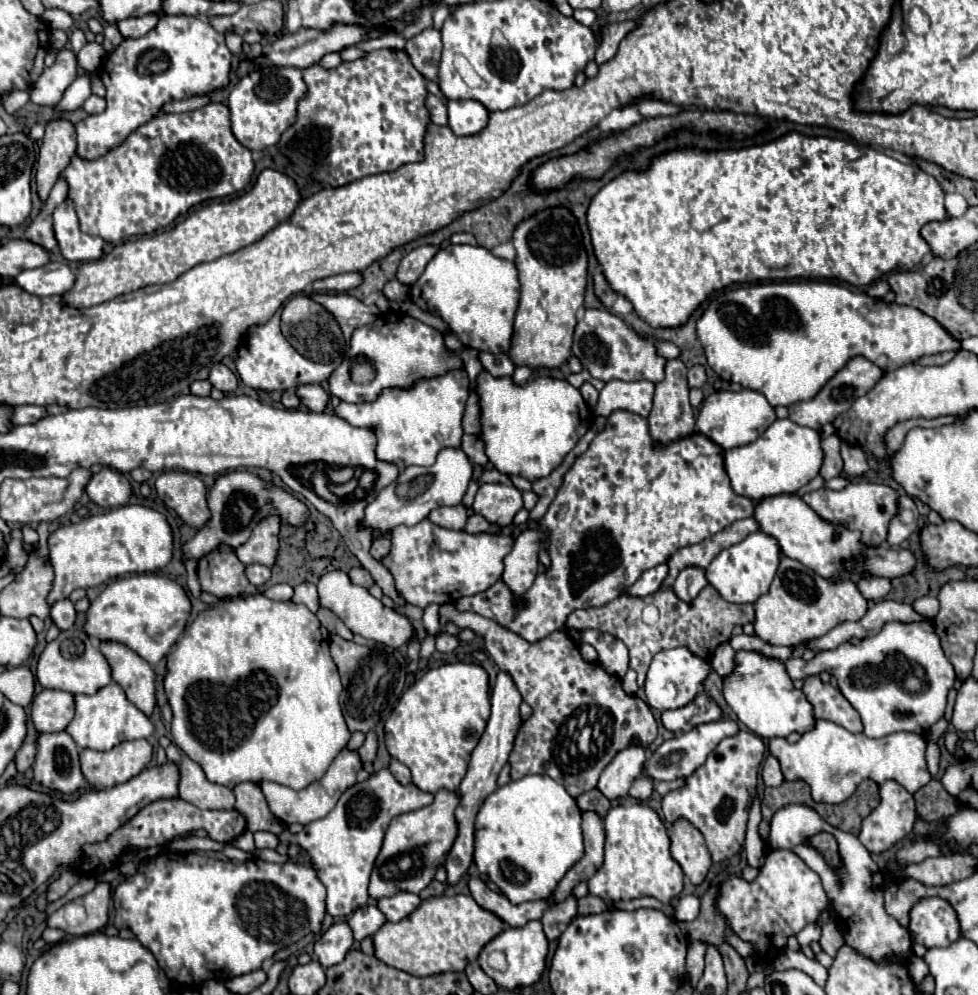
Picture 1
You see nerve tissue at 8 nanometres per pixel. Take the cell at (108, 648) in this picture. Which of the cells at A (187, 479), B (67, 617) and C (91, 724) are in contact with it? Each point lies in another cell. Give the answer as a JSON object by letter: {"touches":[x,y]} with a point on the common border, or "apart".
{"A":"apart","B":"apart","C":{"touches":[130,700]}}

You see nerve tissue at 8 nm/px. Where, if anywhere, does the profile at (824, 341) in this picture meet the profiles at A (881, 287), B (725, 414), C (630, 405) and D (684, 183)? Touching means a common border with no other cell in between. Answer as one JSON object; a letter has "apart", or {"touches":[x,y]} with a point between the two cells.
{"A":{"touches":[873,296]},"B":{"touches":[761,393]},"C":"apart","D":{"touches":[784,279]}}

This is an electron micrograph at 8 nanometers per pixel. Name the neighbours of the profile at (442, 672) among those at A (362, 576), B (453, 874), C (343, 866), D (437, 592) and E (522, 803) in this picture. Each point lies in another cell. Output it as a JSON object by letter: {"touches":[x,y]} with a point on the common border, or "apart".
{"A":"apart","B":{"touches":[479,739]},"C":{"touches":[421,789]},"D":"apart","E":"apart"}

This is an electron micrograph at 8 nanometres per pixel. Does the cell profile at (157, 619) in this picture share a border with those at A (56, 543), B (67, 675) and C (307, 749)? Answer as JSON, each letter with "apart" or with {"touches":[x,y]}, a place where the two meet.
{"A":{"touches":[130,574]},"B":{"touches":[86,635]},"C":{"touches":[177,641]}}

